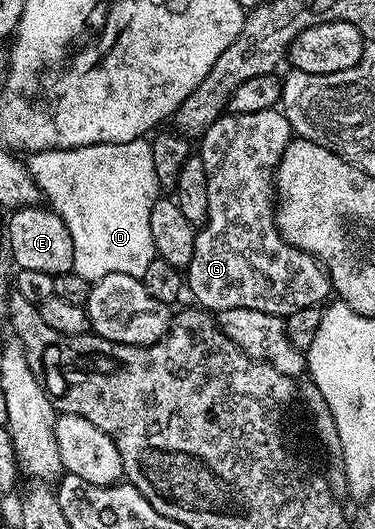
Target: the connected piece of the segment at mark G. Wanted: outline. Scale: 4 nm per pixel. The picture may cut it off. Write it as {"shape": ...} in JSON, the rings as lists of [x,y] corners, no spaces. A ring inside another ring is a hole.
{"shape":[[[269,108],[259,112],[223,114],[201,137],[200,155],[208,178],[208,218],[195,235],[192,262],[185,271],[184,280],[189,295],[191,292],[199,300],[197,303],[211,313],[247,308],[285,318],[296,310],[321,305],[321,300],[331,295],[330,277],[322,265],[308,253],[293,248],[282,239],[272,217],[271,201],[270,204],[266,201],[266,176],[262,173],[262,167],[270,159],[275,159],[274,143],[278,140],[278,131],[286,127],[283,113]]]}

